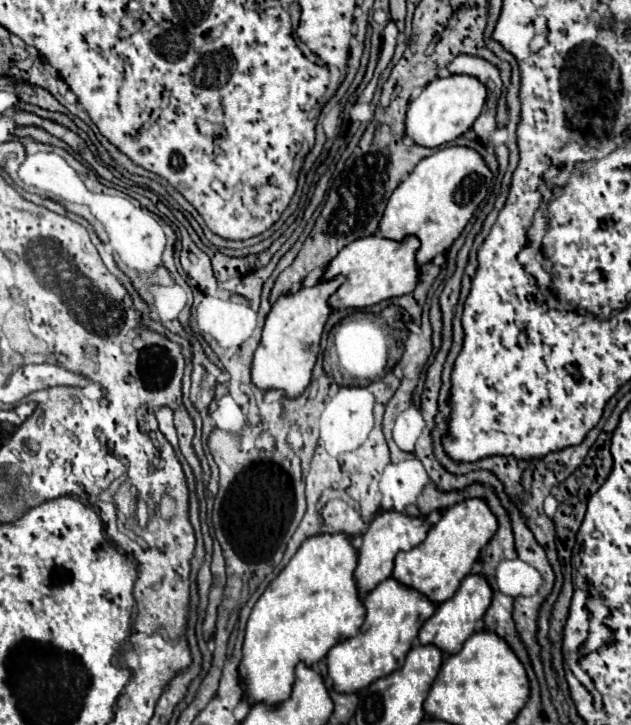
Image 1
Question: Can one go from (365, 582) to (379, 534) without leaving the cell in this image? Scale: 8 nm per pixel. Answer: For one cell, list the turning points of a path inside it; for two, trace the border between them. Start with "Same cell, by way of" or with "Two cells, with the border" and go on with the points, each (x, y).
Same cell, by way of (379, 548)

